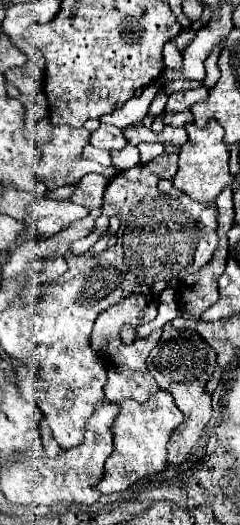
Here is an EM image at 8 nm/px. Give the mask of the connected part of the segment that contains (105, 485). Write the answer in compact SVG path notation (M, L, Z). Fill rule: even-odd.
M163 390L157 392L145 404L139 404L135 400L123 400L119 404L119 414L111 426L115 450L105 464L105 478L99 482L97 490L101 494L123 492L137 480L165 470L167 468L167 442L173 430L177 430L181 422L183 422L183 414L177 410L171 394Z

